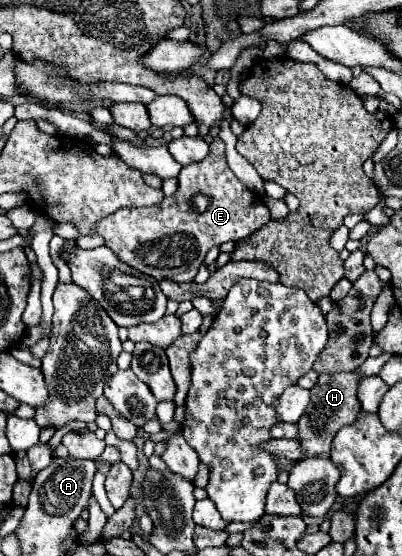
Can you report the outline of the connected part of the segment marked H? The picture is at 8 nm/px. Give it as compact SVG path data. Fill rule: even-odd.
M357 371L319 375L319 381L311 389L311 405L307 407L307 413L303 413L303 417L297 421L297 425L299 425L297 443L301 445L303 459L329 457L329 449L331 449L331 441L333 441L335 433L341 427L351 425L351 421L355 421L355 417L361 413L357 389L359 389L359 381L363 381L363 377L365 375L361 375Z

